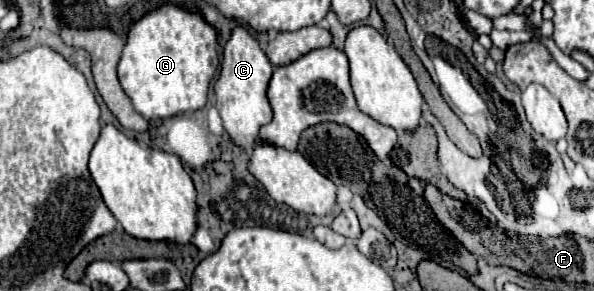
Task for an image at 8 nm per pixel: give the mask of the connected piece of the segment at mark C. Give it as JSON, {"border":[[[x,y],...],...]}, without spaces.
{"border":[[[237,26],[223,50],[223,66],[221,66],[221,76],[215,84],[215,96],[225,132],[229,134],[231,142],[243,148],[245,152],[253,150],[259,128],[269,124],[273,118],[271,104],[267,98],[267,86],[271,74],[273,74],[273,66],[269,64],[269,58],[263,54],[259,42],[245,28]]]}

